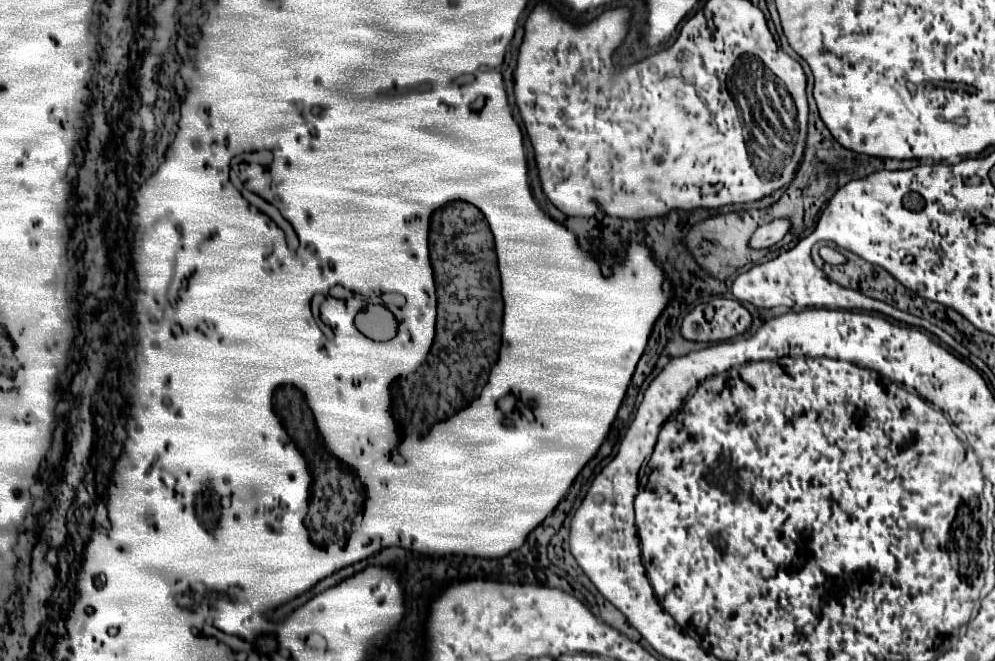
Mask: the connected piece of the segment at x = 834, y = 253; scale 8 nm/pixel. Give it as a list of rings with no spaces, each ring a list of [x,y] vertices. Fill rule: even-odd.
[[[827,246],[822,247],[819,251],[819,254],[824,262],[835,266],[843,264],[847,261],[846,257],[842,253]]]

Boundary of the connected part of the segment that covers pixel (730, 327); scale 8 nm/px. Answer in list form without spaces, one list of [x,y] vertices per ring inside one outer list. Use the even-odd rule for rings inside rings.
[[[716,297],[716,301],[694,307],[684,317],[680,331],[686,341],[716,343],[742,335],[750,321],[750,313],[738,301]]]

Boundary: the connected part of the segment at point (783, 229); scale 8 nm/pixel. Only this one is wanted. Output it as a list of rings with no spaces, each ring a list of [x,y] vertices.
[[[786,219],[766,223],[754,231],[752,239],[748,241],[748,247],[750,249],[768,249],[768,247],[776,245],[788,233],[788,229],[790,229],[790,225]]]

